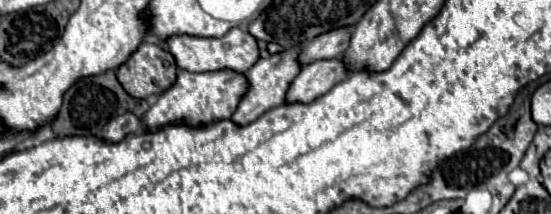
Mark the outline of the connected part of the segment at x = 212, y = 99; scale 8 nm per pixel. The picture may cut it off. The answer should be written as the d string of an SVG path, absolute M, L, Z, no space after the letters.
M179 70L177 82L157 98L157 102L147 110L141 122L147 132L157 132L163 126L171 126L171 124L185 124L189 128L201 128L201 126L209 126L221 120L229 120L241 96L245 94L245 90L247 90L245 76L235 74L231 70L203 72L203 74Z

